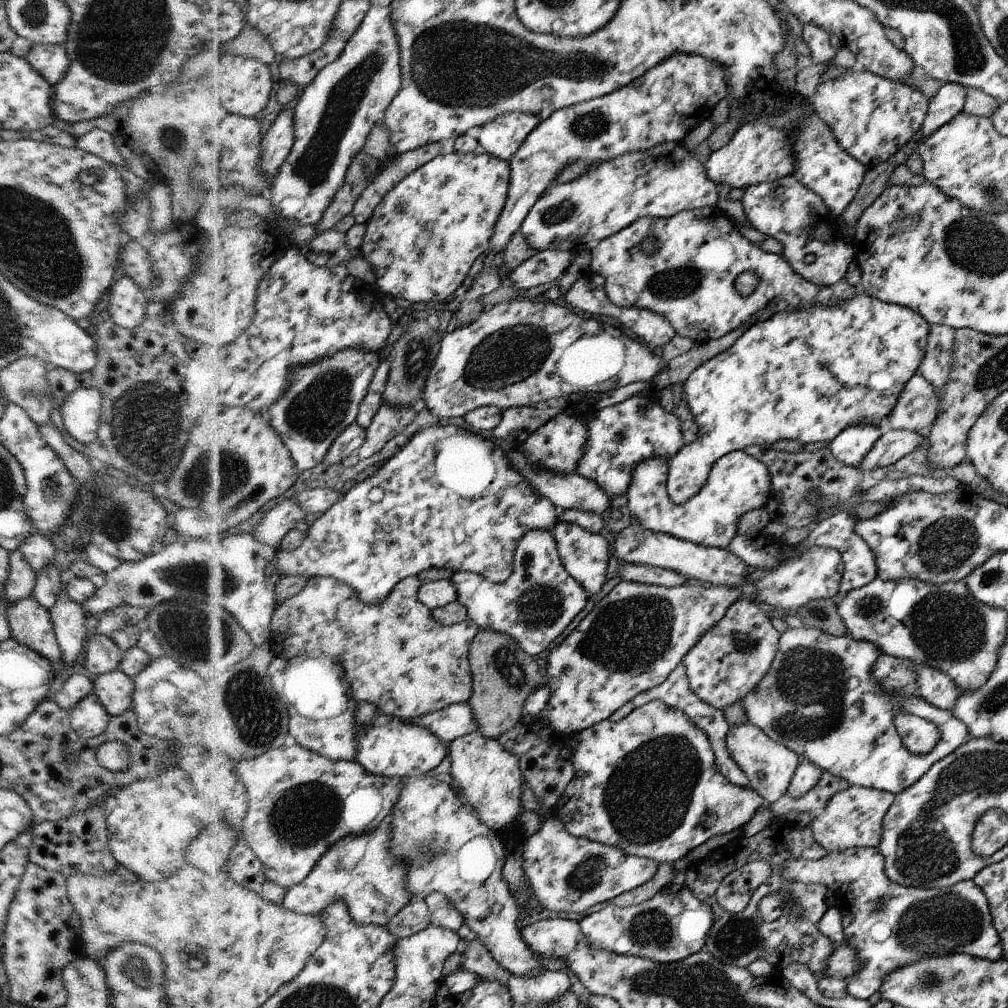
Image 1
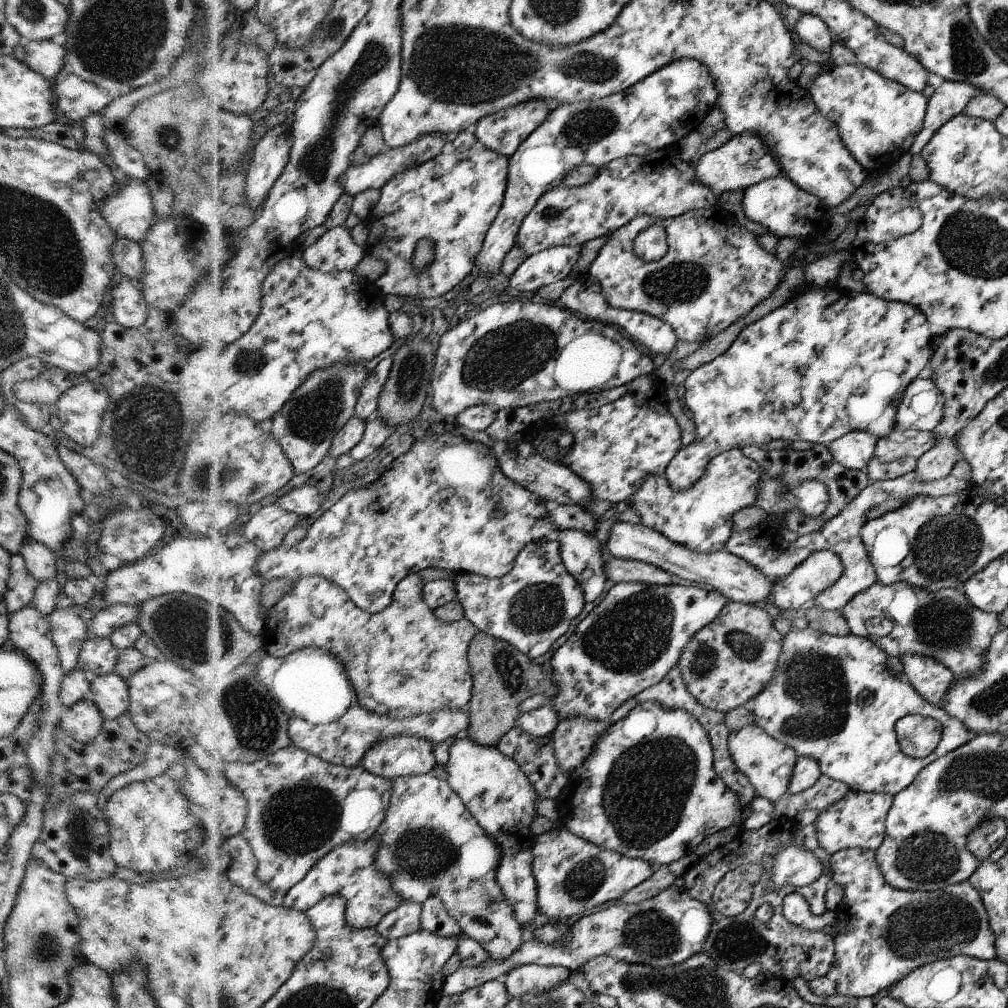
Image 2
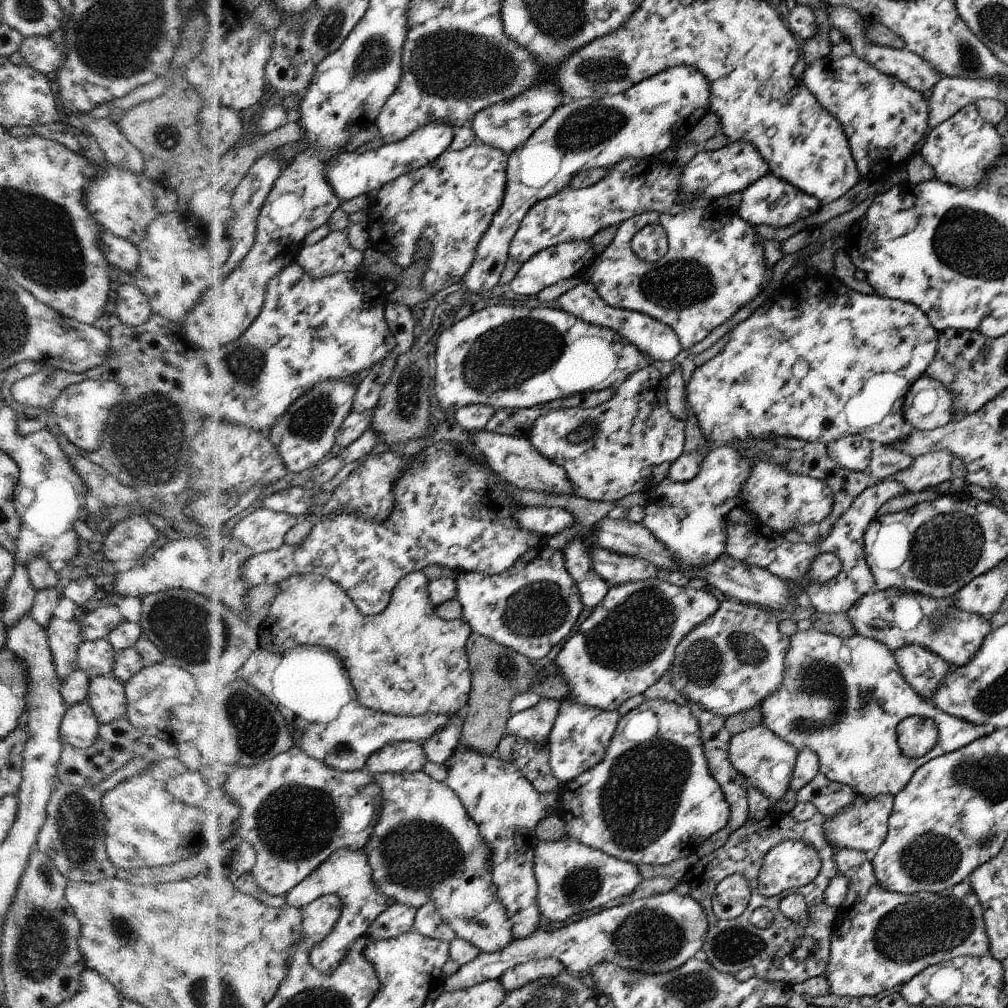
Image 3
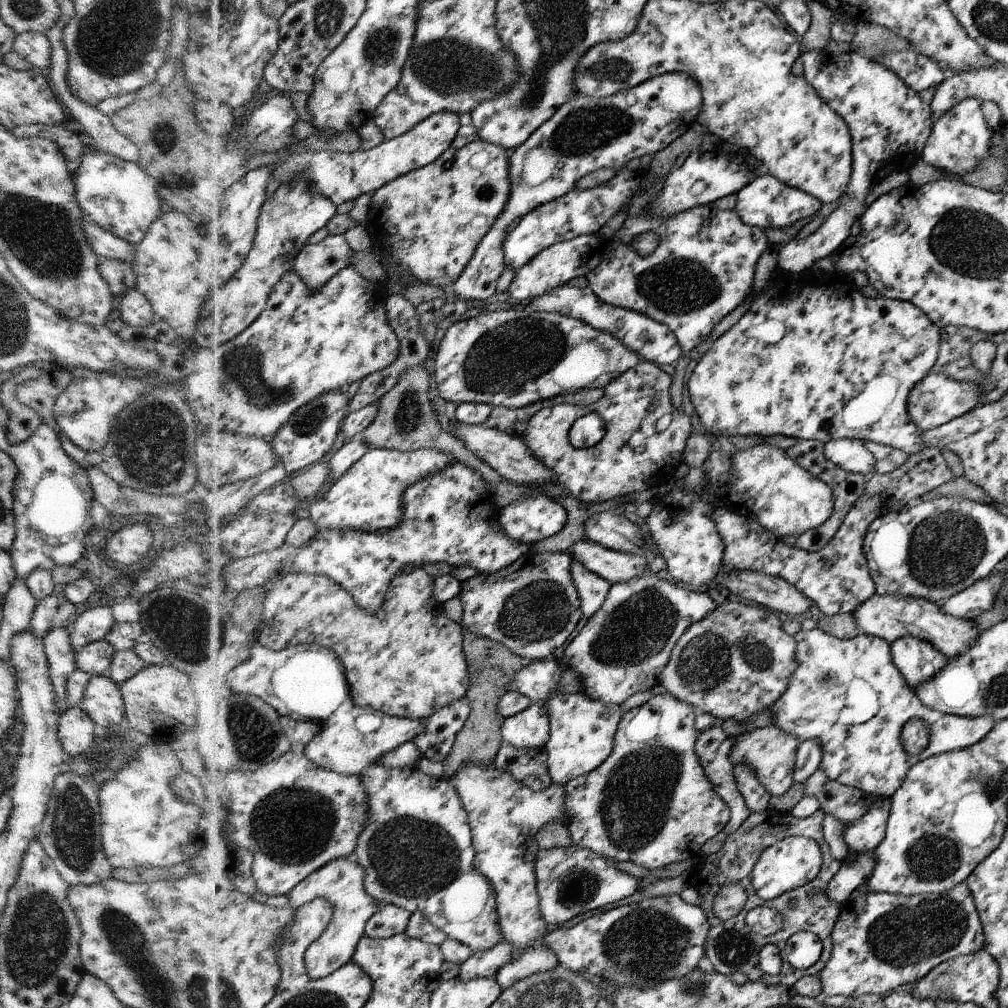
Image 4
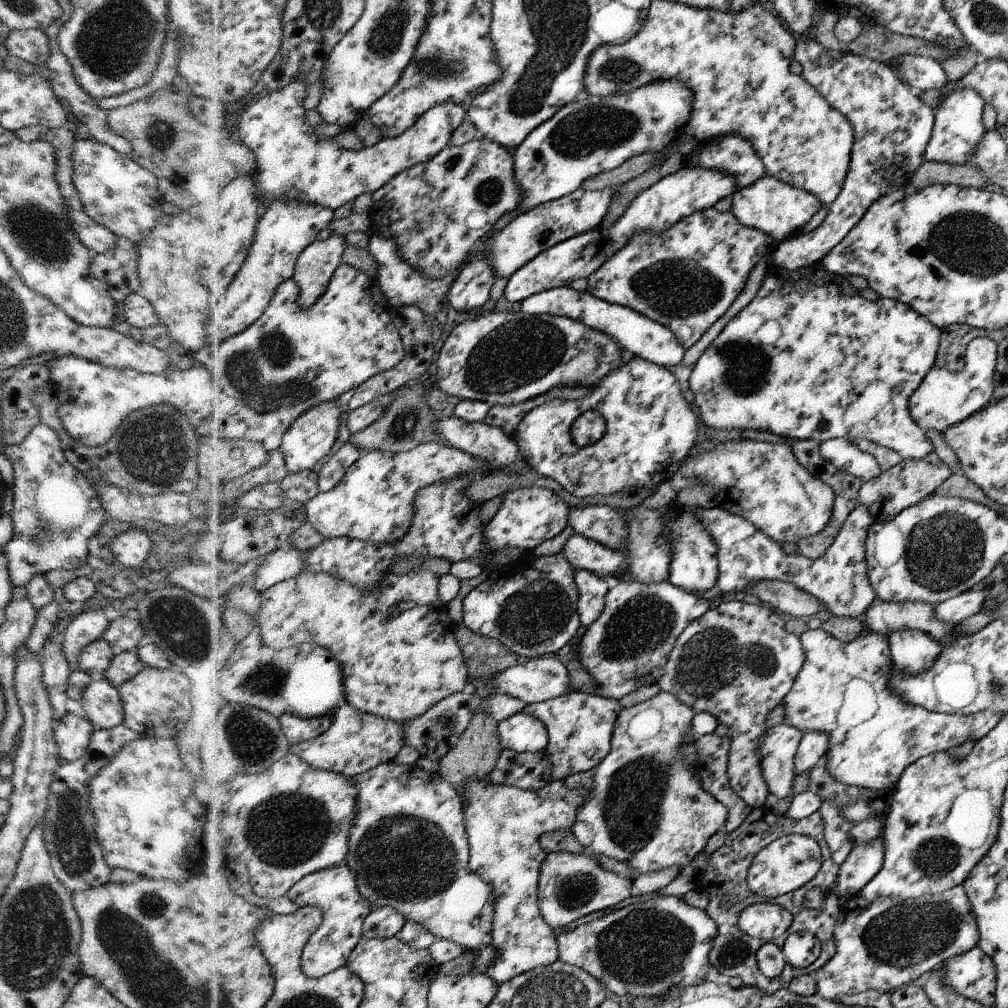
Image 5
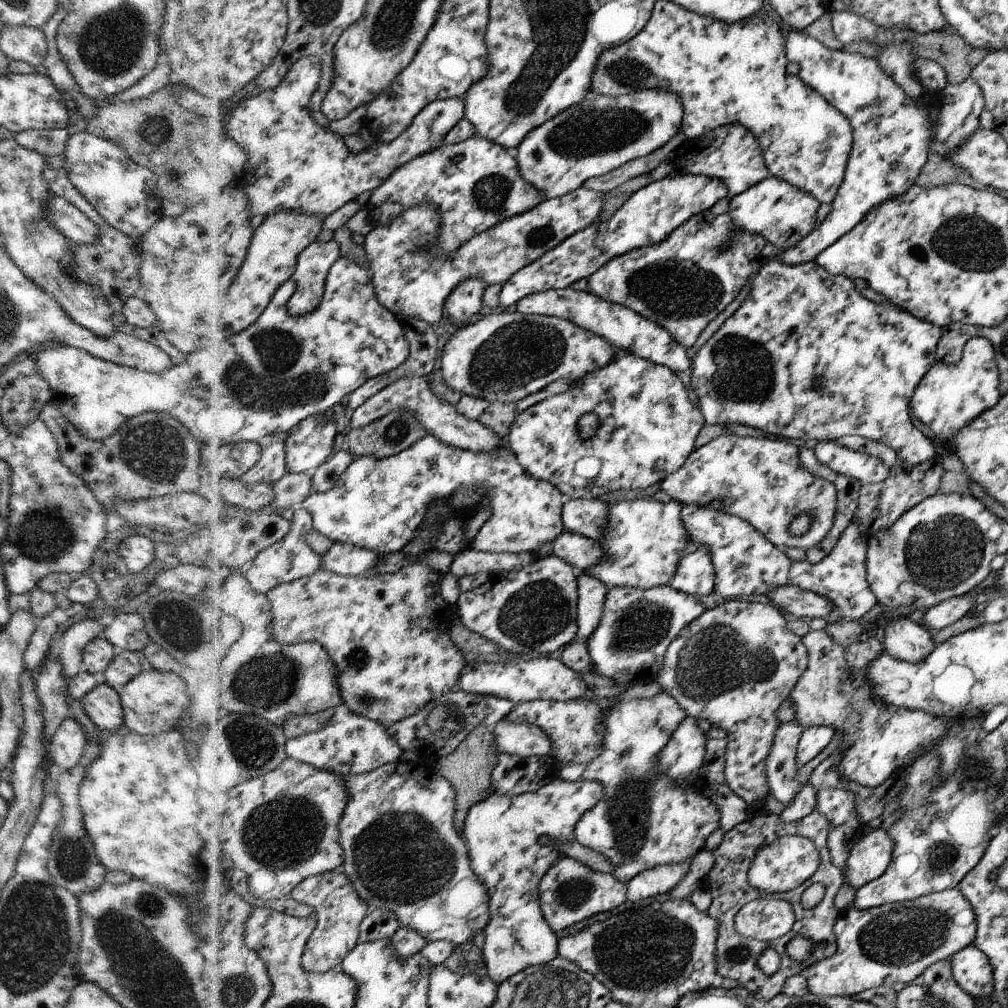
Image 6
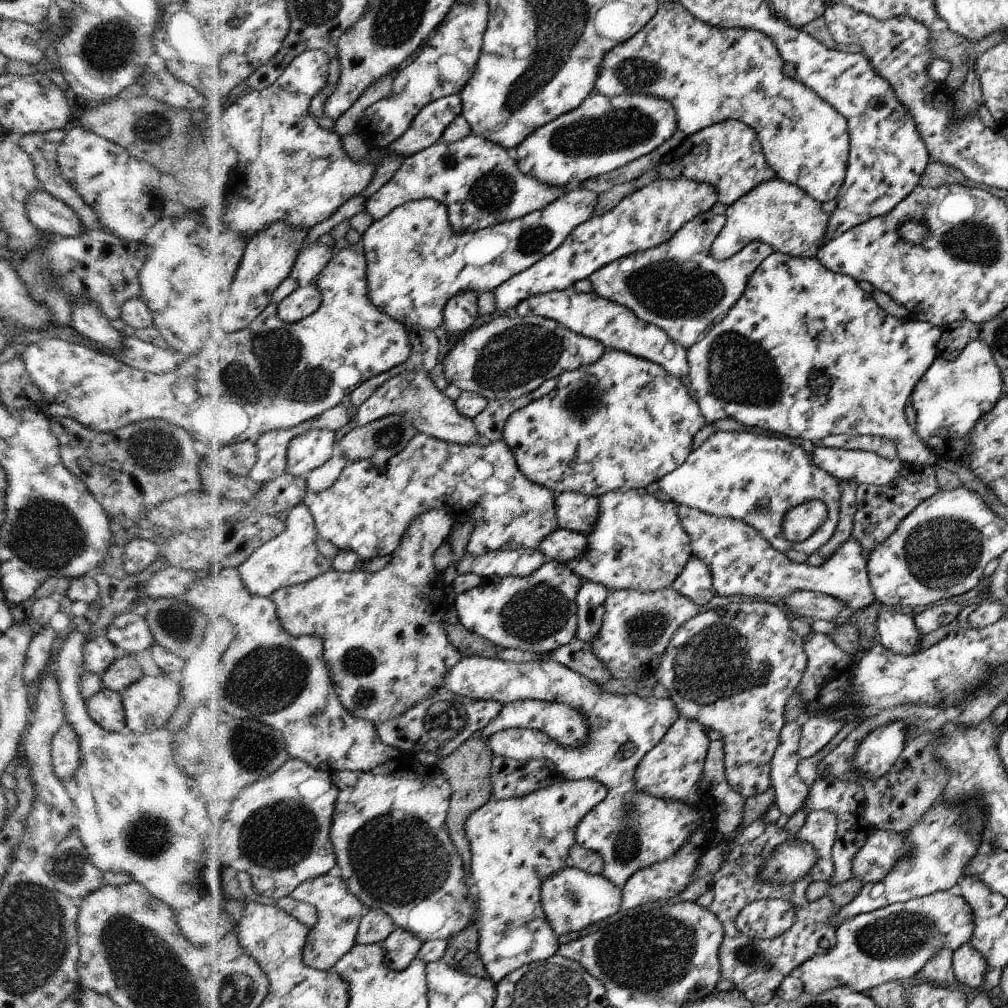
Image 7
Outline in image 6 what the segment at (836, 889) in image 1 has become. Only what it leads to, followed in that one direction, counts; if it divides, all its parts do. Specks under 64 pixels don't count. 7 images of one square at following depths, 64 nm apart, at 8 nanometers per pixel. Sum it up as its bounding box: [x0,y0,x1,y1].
[748,834,977,996]

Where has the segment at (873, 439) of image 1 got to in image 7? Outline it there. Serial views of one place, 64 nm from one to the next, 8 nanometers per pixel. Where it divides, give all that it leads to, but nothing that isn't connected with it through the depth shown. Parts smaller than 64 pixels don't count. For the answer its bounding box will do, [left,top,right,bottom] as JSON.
[811,446,906,486]

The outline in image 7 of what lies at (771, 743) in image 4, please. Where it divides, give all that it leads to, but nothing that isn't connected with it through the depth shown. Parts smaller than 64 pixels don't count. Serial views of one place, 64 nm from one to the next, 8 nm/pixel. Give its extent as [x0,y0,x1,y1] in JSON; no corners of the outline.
[772,721,809,816]

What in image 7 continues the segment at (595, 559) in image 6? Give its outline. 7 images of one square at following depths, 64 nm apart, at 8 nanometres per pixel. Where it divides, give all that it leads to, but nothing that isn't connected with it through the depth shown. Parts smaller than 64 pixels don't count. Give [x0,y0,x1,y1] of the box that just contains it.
[538,528,586,564]

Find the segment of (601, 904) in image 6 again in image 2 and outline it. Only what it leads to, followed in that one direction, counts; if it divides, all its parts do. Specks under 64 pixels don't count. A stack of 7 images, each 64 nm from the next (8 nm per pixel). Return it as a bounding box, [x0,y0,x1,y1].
[532,826,654,919]

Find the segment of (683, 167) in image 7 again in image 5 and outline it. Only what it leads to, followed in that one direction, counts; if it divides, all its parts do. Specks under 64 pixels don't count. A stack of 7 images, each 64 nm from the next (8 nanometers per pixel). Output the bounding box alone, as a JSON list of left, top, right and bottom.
[684,134,767,191]

